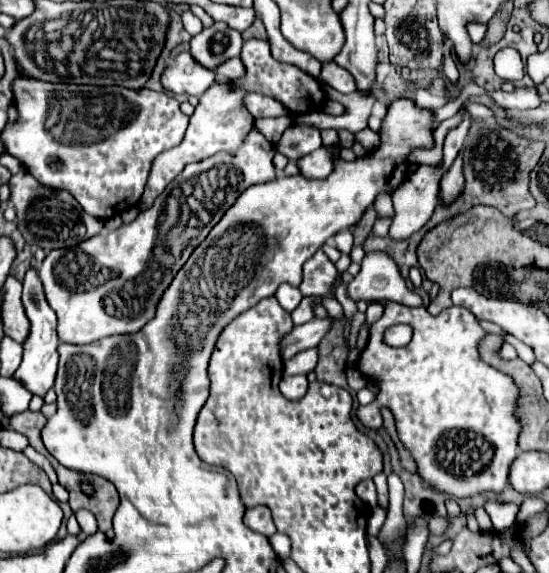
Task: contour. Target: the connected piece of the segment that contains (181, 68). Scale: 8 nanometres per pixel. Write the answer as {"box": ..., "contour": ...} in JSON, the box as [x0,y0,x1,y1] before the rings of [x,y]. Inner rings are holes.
{"box":[160,53,214,97],"contour":[[[178,53],[174,65],[162,71],[160,81],[164,89],[176,95],[184,93],[184,95],[200,97],[214,83],[214,73],[204,69],[200,63],[196,63],[190,53]]]}

